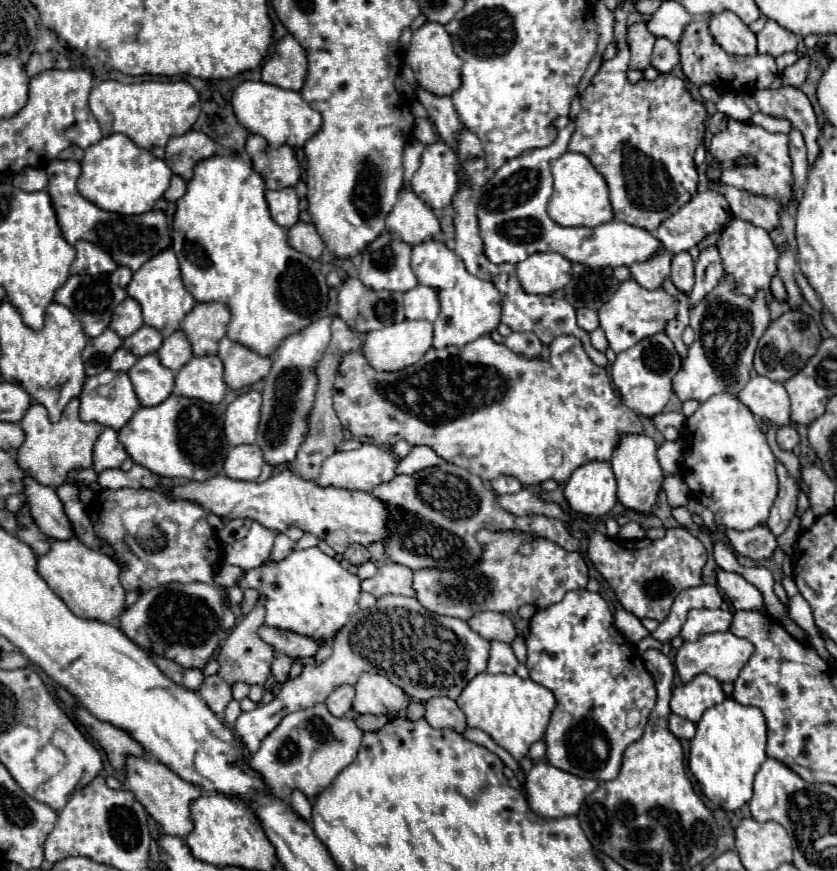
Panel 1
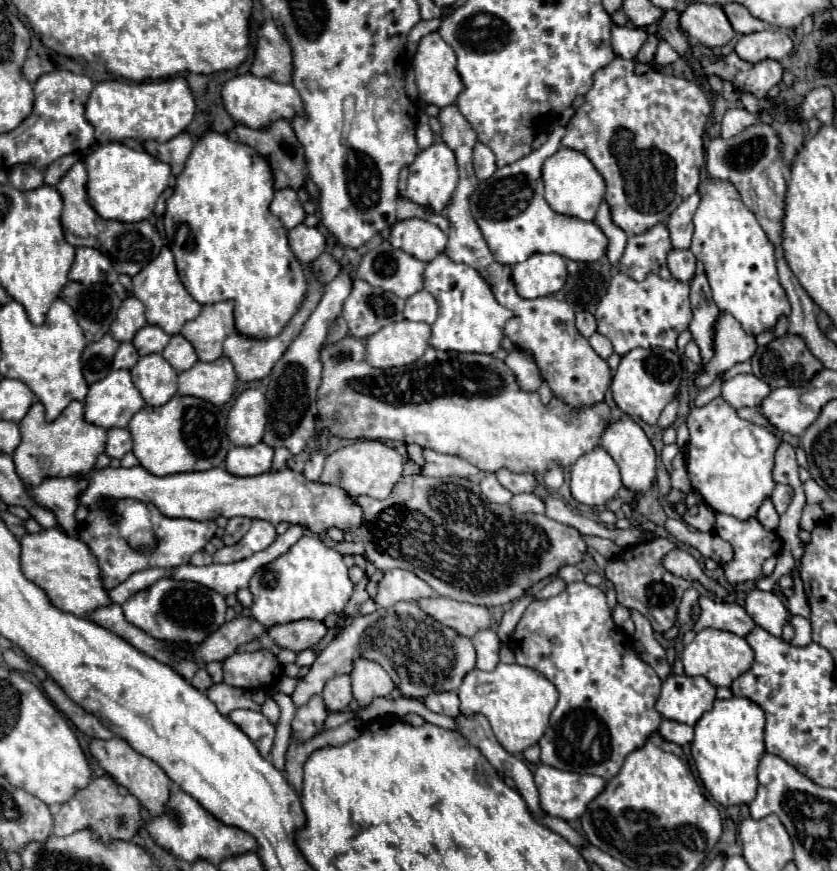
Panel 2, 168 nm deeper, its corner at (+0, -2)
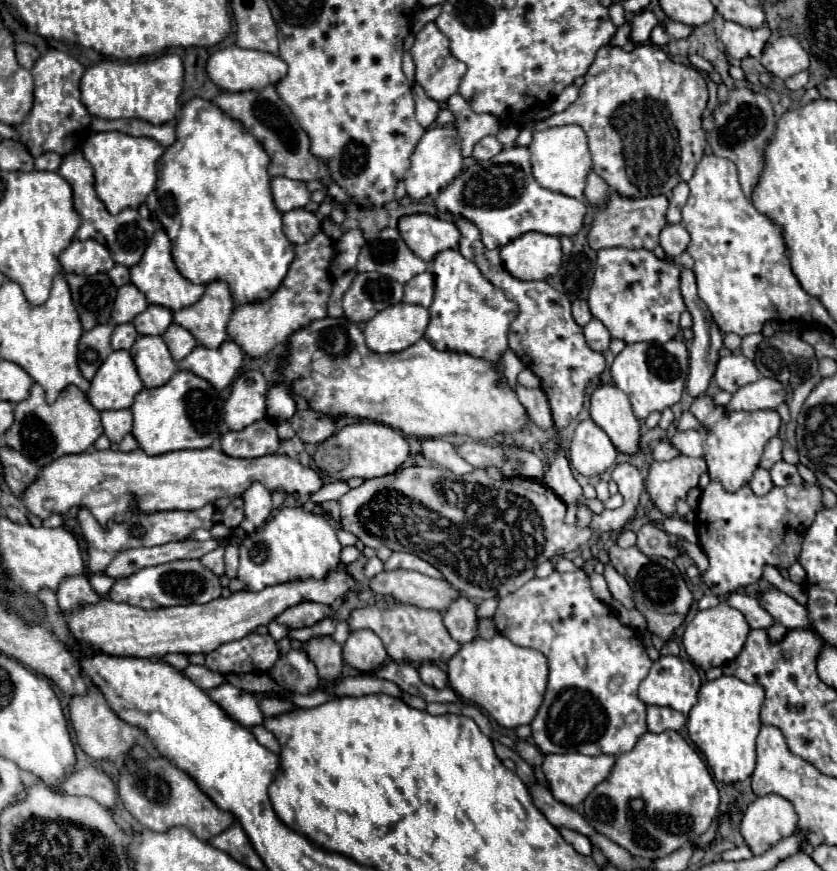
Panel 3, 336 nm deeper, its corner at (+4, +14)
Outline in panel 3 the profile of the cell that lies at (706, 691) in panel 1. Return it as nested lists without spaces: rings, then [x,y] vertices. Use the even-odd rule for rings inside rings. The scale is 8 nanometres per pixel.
[[[660,656],[652,664],[650,674],[640,682],[638,696],[646,704],[668,706],[668,708],[674,708],[674,710],[678,710],[682,714],[688,714],[690,708],[698,702],[700,686],[702,686],[702,678],[700,678],[696,666],[690,660],[682,660],[678,656]]]

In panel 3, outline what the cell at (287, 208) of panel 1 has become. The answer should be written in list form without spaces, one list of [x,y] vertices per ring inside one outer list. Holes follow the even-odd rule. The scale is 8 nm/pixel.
[[[278,176],[272,180],[272,196],[276,208],[284,214],[294,208],[302,208],[310,202],[310,192],[304,182]]]

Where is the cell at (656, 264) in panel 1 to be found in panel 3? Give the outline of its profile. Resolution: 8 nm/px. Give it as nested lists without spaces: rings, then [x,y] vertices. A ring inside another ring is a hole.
[[[612,194],[608,200],[606,210],[596,210],[592,228],[588,232],[588,244],[594,250],[602,248],[646,248],[654,250],[658,246],[658,236],[662,228],[668,224],[666,222],[666,208],[668,208],[668,198],[666,196],[650,196],[650,198],[622,198],[618,194]]]

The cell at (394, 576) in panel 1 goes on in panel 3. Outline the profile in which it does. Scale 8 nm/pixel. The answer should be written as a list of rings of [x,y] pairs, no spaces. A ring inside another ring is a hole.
[[[392,552],[392,556],[384,562],[384,570],[386,572],[392,572],[392,570],[416,570],[420,574],[426,574],[430,578],[442,578],[442,574],[428,562],[424,562],[422,558],[414,556],[414,554],[408,554],[408,552]]]

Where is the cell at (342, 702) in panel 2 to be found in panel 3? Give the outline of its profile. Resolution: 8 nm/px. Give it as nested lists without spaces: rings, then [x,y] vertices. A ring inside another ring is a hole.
[[[330,636],[308,640],[304,644],[304,650],[308,652],[308,658],[316,664],[318,676],[324,682],[336,682],[342,676],[342,646],[336,644]]]

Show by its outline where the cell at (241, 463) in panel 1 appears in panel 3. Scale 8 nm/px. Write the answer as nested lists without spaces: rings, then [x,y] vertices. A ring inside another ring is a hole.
[[[264,418],[246,426],[244,430],[224,434],[220,446],[232,458],[260,458],[274,454],[280,446],[280,440],[276,436],[274,422]]]

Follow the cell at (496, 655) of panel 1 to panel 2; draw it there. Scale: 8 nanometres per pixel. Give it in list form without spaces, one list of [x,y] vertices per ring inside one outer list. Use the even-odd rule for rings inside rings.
[[[492,628],[478,630],[472,638],[472,644],[476,648],[476,668],[478,670],[494,670],[496,664],[500,662],[498,650],[500,650],[500,640]]]

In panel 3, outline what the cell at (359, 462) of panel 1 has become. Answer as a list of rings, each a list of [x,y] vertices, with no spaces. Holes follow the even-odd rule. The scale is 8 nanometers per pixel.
[[[358,422],[344,426],[338,434],[330,436],[314,454],[314,462],[318,470],[334,480],[350,480],[350,478],[378,478],[396,472],[408,460],[408,442],[400,430],[394,430],[386,424],[378,422]]]

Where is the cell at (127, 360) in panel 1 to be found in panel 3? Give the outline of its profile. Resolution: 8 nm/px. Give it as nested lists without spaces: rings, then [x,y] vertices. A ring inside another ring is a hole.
[[[118,324],[112,334],[112,348],[114,350],[130,350],[134,340],[138,338],[138,332],[132,324]]]

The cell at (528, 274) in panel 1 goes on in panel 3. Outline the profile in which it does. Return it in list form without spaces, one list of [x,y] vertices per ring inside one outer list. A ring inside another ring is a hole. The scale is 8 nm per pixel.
[[[526,232],[500,248],[504,268],[518,280],[546,280],[562,264],[558,236]]]

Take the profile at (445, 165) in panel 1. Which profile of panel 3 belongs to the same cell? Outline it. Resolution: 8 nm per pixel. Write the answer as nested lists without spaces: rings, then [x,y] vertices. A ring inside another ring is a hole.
[[[432,126],[424,132],[422,140],[416,144],[412,156],[410,156],[410,168],[406,170],[404,182],[406,192],[412,198],[424,198],[424,196],[436,196],[454,176],[462,170],[462,154],[460,154],[460,138],[458,132],[452,126]]]

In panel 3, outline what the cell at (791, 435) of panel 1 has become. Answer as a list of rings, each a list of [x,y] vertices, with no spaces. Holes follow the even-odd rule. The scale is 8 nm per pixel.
[[[774,436],[766,444],[766,448],[764,448],[764,454],[762,454],[760,460],[760,467],[770,470],[778,460],[782,460],[782,446],[784,446],[784,442],[778,436]]]

